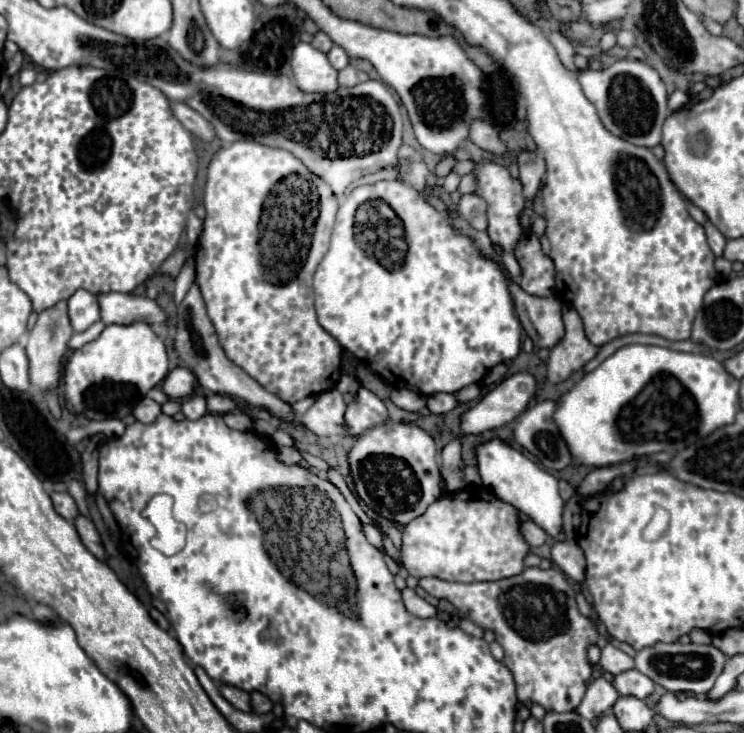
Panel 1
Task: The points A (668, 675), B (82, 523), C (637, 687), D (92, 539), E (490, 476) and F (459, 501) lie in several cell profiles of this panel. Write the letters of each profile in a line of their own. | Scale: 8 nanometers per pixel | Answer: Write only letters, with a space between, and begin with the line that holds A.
A
B D
C
E
F

